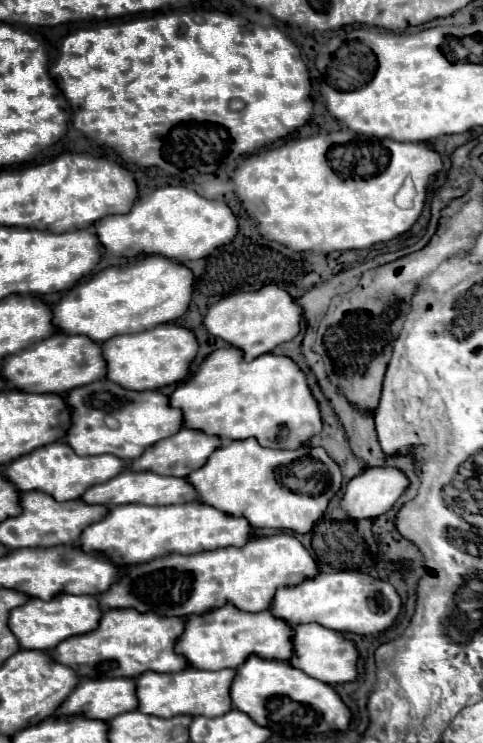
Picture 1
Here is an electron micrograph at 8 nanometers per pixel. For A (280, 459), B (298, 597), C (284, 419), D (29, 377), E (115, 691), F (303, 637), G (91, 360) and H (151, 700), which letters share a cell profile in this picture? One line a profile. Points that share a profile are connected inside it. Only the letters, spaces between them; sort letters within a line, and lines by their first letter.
A
B
C
D G
E
F
H

